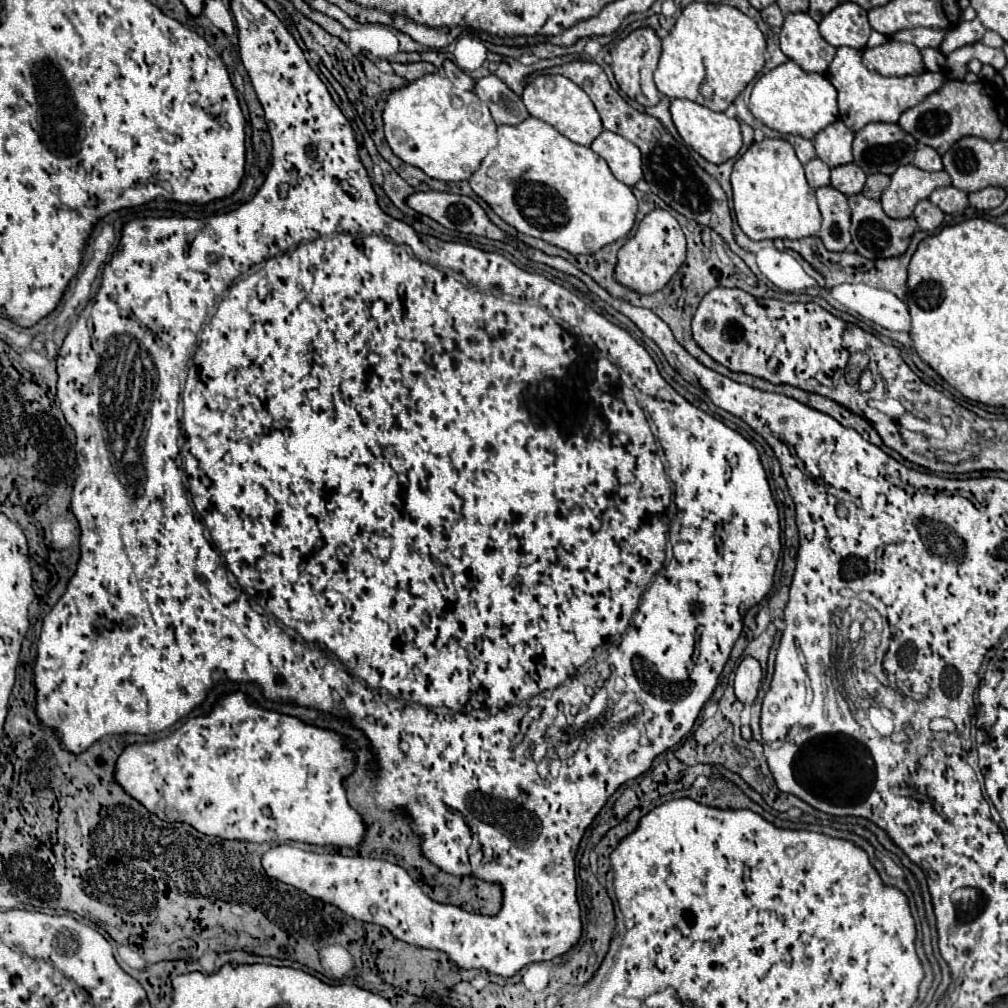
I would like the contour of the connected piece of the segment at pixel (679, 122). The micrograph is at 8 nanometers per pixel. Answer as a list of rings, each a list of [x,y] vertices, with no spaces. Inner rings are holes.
[[[674,98],[670,102],[670,114],[672,114],[672,122],[674,122],[678,134],[682,136],[682,140],[688,146],[692,146],[708,162],[722,164],[740,152],[742,132],[740,132],[740,124],[736,118],[728,118],[724,112],[714,112],[706,106],[700,106],[696,102],[682,100],[682,98]]]

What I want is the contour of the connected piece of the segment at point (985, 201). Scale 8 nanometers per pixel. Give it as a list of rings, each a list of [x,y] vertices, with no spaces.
[[[994,186],[968,194],[970,206],[972,208],[978,208],[978,210],[996,208],[996,206],[1000,206],[1004,202],[1004,198],[1006,198],[1006,190],[1004,188],[994,188]]]

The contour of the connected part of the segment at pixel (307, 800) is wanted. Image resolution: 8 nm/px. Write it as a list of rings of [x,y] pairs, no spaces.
[[[230,692],[218,696],[214,702],[210,714],[204,716],[194,716],[186,720],[176,732],[170,733],[166,738],[160,738],[156,742],[136,742],[124,746],[122,754],[116,760],[116,770],[114,770],[114,782],[118,782],[128,796],[132,796],[136,802],[140,802],[148,812],[156,814],[158,810],[162,812],[166,822],[184,822],[190,824],[194,830],[206,836],[222,838],[222,840],[244,840],[244,842],[276,842],[284,844],[286,840],[294,842],[304,842],[304,844],[318,844],[318,846],[348,846],[348,848],[358,848],[364,840],[366,834],[366,822],[362,816],[348,804],[346,800],[346,788],[344,788],[344,778],[348,778],[356,768],[356,754],[346,746],[346,738],[340,736],[334,730],[318,728],[312,724],[302,722],[296,716],[280,714],[276,710],[264,710],[256,702],[252,702],[244,692]]]

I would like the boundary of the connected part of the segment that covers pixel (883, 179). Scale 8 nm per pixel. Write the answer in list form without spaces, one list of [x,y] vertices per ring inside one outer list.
[[[870,174],[868,180],[866,180],[866,186],[862,190],[862,194],[866,198],[872,198],[872,200],[880,200],[880,194],[882,190],[890,184],[890,176],[886,174]]]

